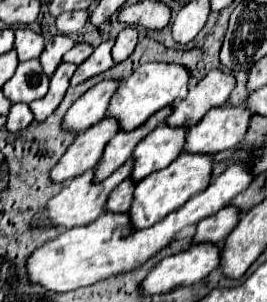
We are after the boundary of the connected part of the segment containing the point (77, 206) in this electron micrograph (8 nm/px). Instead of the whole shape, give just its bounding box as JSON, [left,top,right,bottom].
[33,159,133,229]

